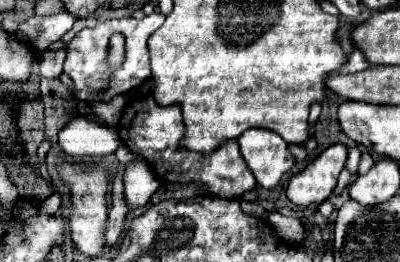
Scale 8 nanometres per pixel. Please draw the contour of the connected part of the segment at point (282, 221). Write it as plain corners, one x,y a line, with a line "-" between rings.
269,212
267,220
269,220
269,224
277,230
277,234
279,234
283,240
287,240
287,242
291,242
291,244
303,242
303,238
305,238
305,226
303,226
301,220
289,218
289,216
281,216
281,214
277,214
277,212

